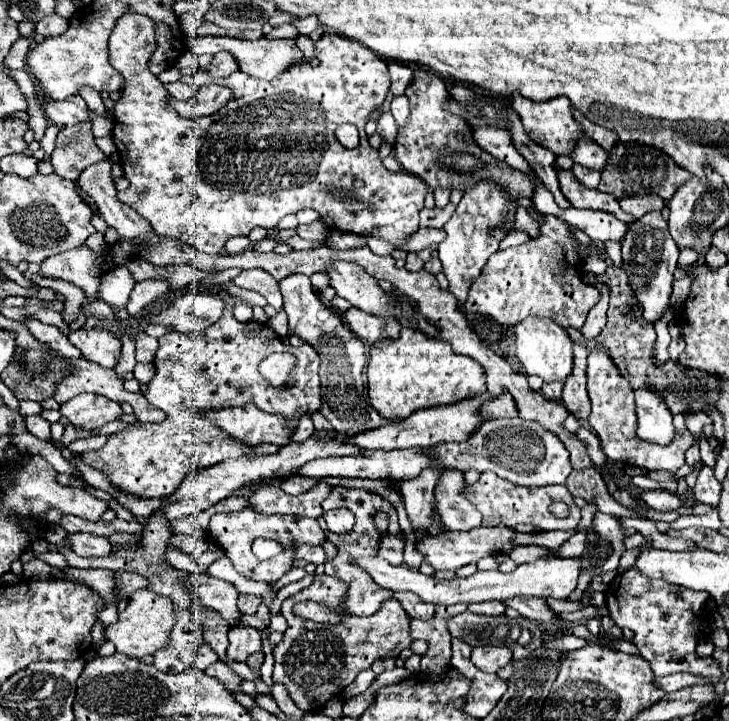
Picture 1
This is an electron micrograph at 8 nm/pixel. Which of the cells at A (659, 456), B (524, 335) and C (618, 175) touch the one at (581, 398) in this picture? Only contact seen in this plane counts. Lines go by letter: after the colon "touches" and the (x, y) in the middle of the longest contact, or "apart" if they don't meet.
A: touches (586, 387)
B: touches (572, 362)
C: apart

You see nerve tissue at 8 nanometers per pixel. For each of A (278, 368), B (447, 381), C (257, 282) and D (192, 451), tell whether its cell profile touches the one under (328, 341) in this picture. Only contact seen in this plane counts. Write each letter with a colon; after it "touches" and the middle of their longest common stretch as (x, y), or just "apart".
A: apart
B: touches (373, 407)
C: touches (280, 294)
D: touches (318, 371)

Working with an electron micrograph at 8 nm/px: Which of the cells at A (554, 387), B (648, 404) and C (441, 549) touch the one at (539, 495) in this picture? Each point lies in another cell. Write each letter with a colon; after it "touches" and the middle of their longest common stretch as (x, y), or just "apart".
A: apart
B: apart
C: touches (497, 525)

